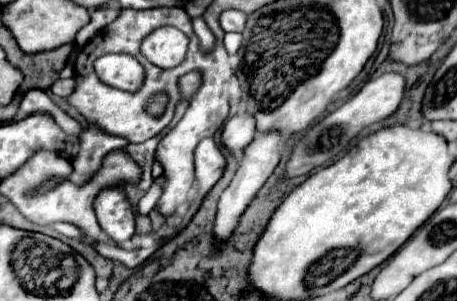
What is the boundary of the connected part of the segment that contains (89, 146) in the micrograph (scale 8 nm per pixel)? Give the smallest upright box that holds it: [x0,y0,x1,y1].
[69,125,127,183]

